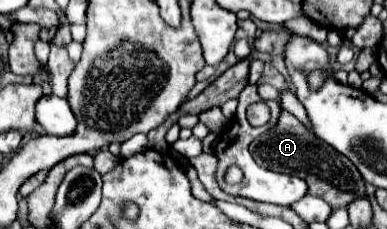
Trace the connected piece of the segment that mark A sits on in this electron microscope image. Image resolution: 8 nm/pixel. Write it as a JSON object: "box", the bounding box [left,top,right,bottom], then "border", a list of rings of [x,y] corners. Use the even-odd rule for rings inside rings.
{"box":[249,107,365,209],"border":[[[281,107],[281,115],[279,115],[277,125],[273,129],[265,131],[263,135],[259,135],[249,145],[249,151],[261,167],[271,169],[271,171],[279,171],[279,173],[299,175],[301,179],[305,179],[307,185],[309,185],[307,193],[315,195],[315,197],[321,197],[333,209],[347,209],[355,199],[365,197],[365,181],[363,181],[361,173],[357,171],[357,167],[345,155],[331,149],[331,145],[327,145],[327,143],[319,141],[317,137],[313,137],[283,107]]]}

